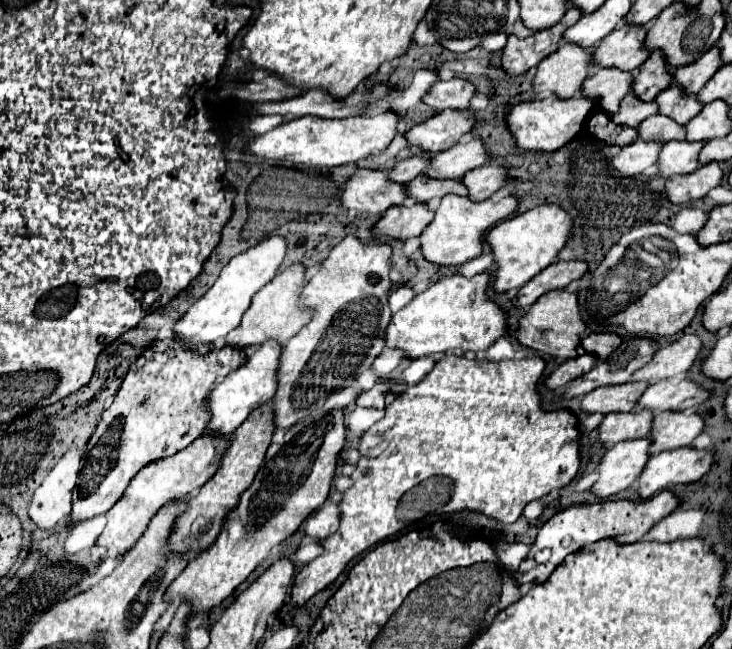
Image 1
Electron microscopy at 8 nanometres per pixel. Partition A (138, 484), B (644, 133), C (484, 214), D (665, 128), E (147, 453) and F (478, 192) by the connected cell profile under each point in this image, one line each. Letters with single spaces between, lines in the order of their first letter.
A
B D
C
E
F

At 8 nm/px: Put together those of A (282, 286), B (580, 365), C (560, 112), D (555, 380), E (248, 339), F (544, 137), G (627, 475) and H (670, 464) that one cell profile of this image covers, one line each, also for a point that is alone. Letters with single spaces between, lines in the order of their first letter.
A E
B D
C F
G
H

